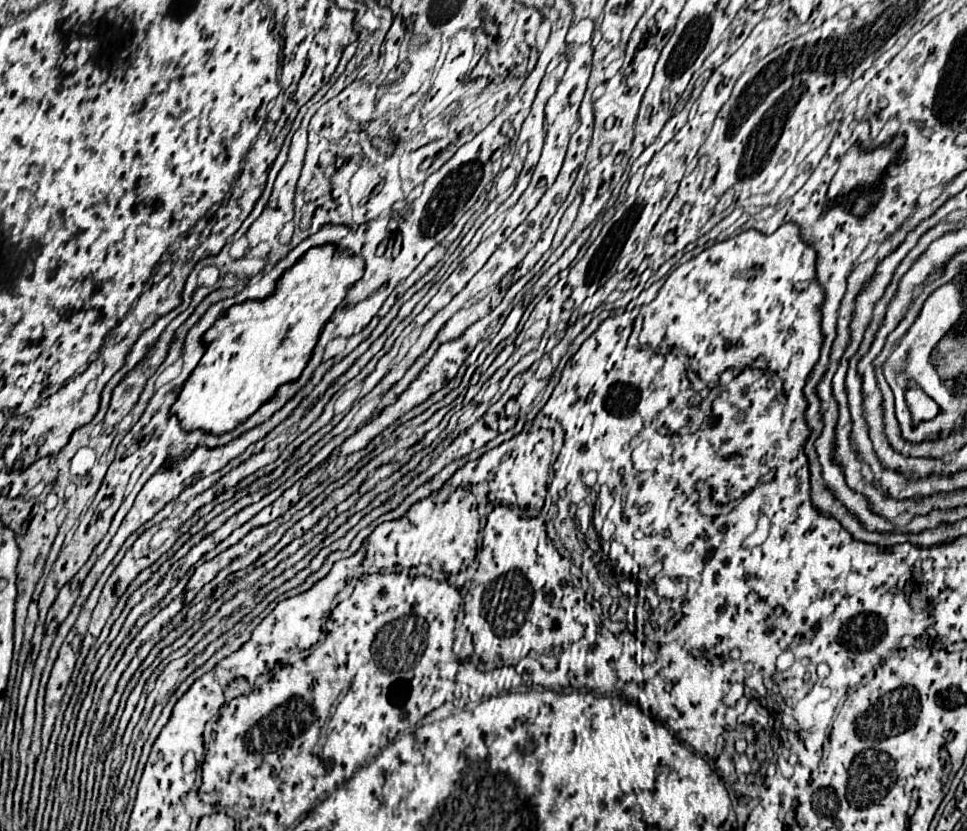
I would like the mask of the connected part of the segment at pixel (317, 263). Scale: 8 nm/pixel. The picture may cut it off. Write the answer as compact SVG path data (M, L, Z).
M320 246L308 250L298 264L284 272L278 280L278 290L266 300L250 300L238 306L232 306L224 318L220 318L206 334L204 342L208 344L206 354L200 364L194 368L182 392L172 406L172 414L178 414L180 426L184 430L202 428L212 434L226 434L234 430L242 420L246 420L252 412L258 410L270 396L274 396L276 388L284 382L296 380L304 370L312 348L332 316L334 308L344 300L348 288L362 276L362 258L340 254L334 246Z

